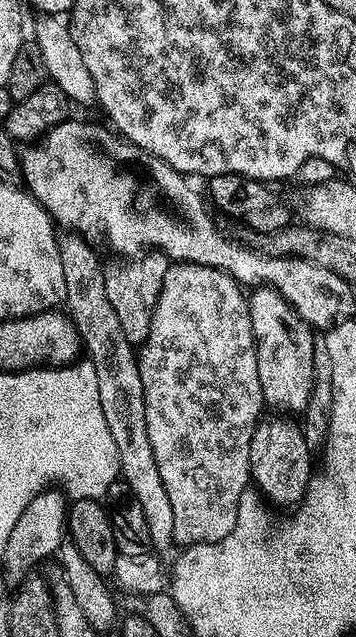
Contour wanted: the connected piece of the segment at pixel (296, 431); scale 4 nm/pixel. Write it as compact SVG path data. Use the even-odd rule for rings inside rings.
M264 417L255 427L253 444L249 444L251 482L272 507L291 508L302 502L307 495L307 485L310 484L313 473L311 467L313 448L307 443L302 425L294 417L271 417L275 418Z

